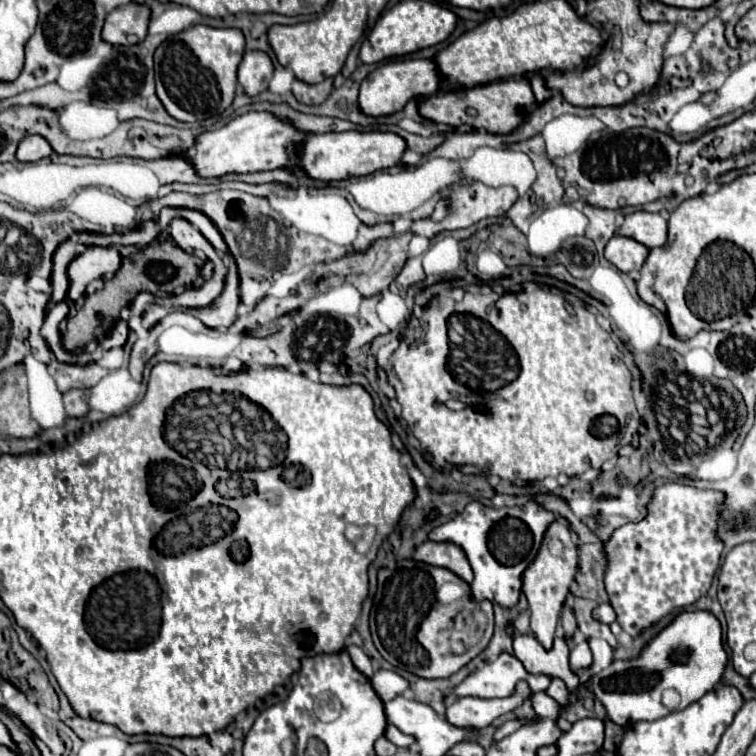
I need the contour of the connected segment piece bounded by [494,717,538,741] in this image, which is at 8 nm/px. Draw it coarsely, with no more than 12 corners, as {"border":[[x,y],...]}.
{"border":[[538,717],[532,719],[512,719],[506,721],[494,733],[494,741],[518,731],[522,725],[538,723]]}

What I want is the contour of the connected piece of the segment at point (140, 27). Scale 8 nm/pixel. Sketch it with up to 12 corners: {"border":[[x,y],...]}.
{"border":[[132,1],[106,15],[102,39],[146,37],[150,9]]}

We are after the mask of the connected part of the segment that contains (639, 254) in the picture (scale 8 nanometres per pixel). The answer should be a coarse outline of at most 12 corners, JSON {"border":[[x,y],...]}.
{"border":[[614,235],[606,259],[622,273],[642,269],[650,249],[630,237]]}

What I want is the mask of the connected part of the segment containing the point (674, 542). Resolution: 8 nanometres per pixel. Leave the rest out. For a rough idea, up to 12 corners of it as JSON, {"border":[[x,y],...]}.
{"border":[[656,489],[604,583],[628,635],[708,591],[722,495]]}

